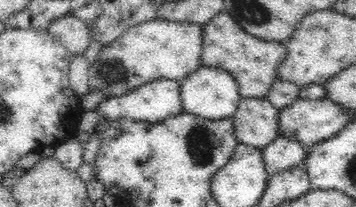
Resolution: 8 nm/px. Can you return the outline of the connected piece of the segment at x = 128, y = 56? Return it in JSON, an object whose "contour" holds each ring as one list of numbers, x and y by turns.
{"contour":[[166,18,131,26,101,48,97,59,88,68,88,84,91,90,117,97,152,81,181,81,202,66,202,33,202,24]]}

